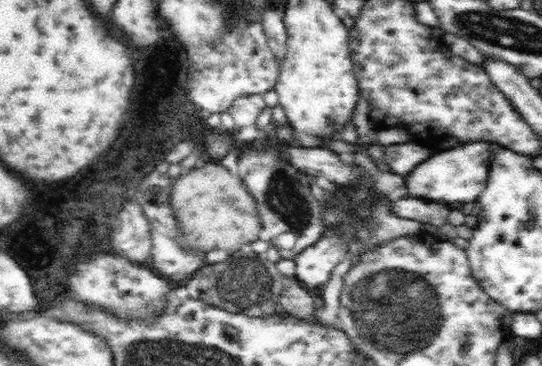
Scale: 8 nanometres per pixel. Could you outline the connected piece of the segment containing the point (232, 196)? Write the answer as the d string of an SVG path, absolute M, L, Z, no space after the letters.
M208 161L201 168L193 168L172 182L170 206L177 218L185 246L207 254L219 249L231 255L240 253L245 243L262 238L264 231L258 214L258 205L242 178L233 174L225 165Z

